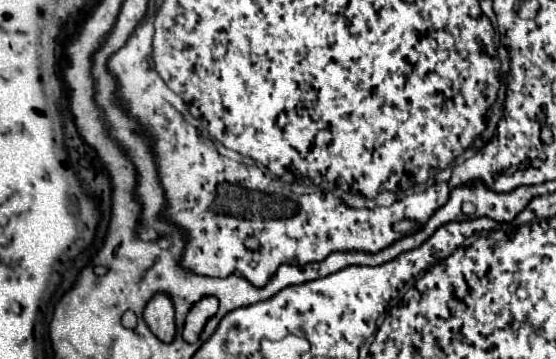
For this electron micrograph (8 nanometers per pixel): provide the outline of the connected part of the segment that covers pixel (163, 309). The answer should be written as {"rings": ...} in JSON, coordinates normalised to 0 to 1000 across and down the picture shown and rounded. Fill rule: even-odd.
{"rings":[[[284,813],[281,825],[273,825],[259,858],[259,897],[291,953],[306,953],[317,925],[309,830],[295,813]]]}

